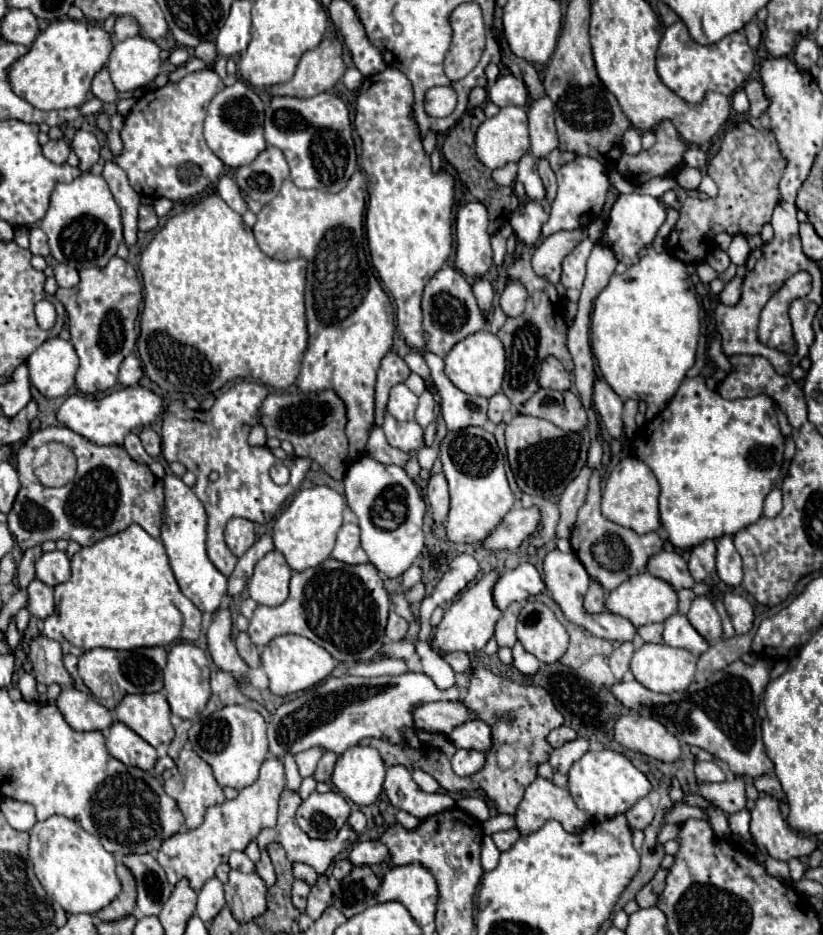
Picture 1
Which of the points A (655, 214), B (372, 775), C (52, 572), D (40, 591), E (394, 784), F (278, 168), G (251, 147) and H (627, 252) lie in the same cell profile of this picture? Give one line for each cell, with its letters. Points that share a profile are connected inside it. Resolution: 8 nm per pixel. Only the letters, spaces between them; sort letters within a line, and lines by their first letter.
A H
B
C
D
E
F
G

